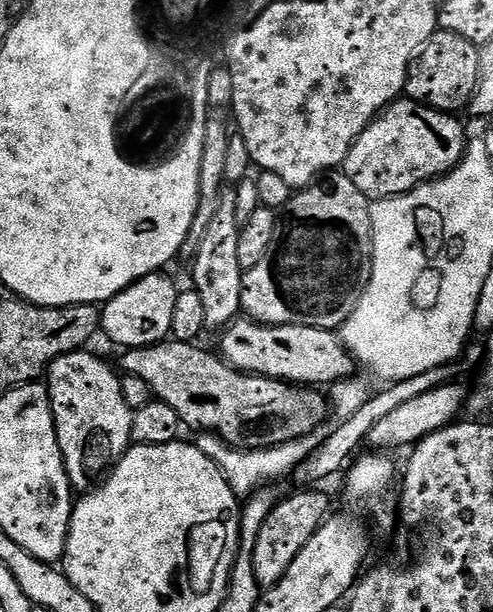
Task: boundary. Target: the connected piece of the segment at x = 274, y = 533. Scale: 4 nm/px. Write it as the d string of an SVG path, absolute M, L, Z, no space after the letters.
M302 488L299 494L294 494L291 498L279 501L272 508L272 512L260 528L259 535L256 536L254 551L250 553L252 558L252 572L256 572L256 580L259 587L269 588L274 586L288 572L288 564L296 560L300 553L300 548L312 540L314 533L322 527L331 513L330 502L321 494L318 488Z

